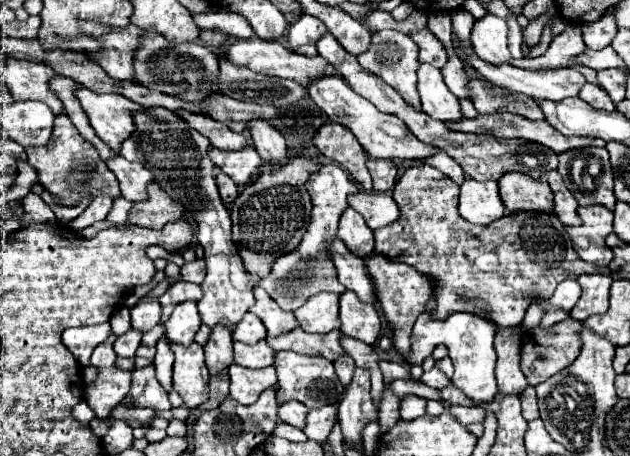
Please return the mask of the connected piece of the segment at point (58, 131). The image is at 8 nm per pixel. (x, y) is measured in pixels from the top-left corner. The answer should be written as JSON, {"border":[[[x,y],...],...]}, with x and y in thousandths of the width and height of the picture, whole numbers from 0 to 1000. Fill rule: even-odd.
{"border":[[[105,252],[89,257],[86,287],[83,287],[76,318],[60,322],[60,327],[41,327],[41,340],[44,340],[44,357],[60,379],[63,406],[73,419],[79,419],[86,432],[92,432],[95,445],[105,454],[121,454],[140,428],[146,428],[146,436],[159,428],[171,428],[175,436],[190,432],[187,393],[159,349],[149,318],[130,305],[124,283],[114,274],[114,265]]]}

